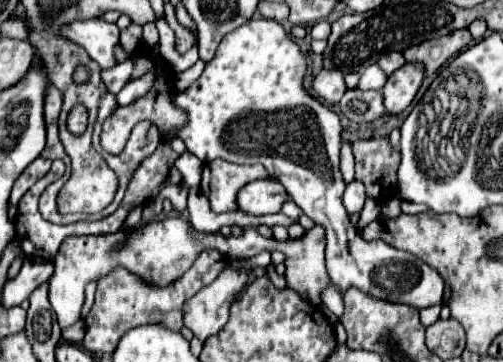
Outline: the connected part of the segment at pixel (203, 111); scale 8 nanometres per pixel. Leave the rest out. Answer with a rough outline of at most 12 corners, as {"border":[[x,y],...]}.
{"border":[[273,19],[225,35],[175,105],[203,163],[263,163],[325,229],[341,293],[419,309],[443,279],[361,239],[339,117]]}

